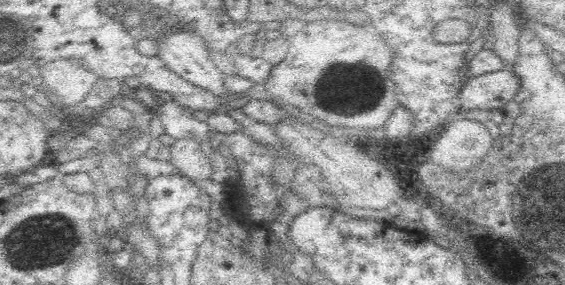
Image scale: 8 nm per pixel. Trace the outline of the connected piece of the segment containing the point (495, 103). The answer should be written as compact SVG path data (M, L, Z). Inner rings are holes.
M510 70L483 74L479 78L465 79L458 92L460 114L483 110L489 113L500 110L504 102L509 102L518 91L518 80Z

